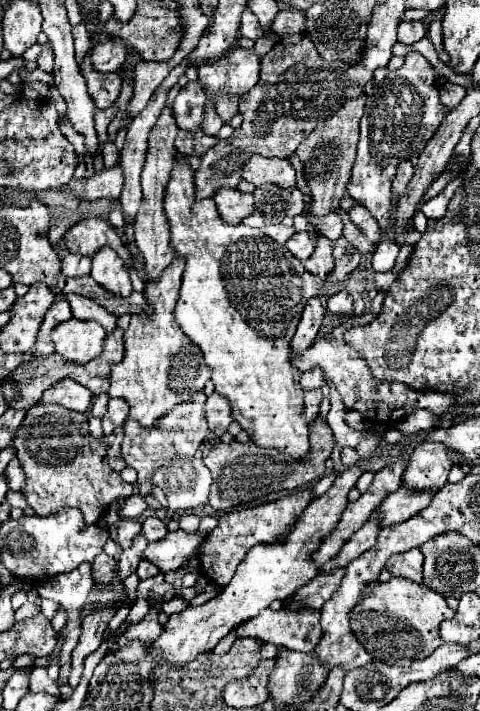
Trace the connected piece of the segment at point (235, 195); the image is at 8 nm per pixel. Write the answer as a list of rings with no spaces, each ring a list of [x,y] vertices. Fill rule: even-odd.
[[[222,189],[214,195],[218,211],[228,225],[240,225],[248,215],[254,213],[254,199],[250,193],[242,193],[238,189]]]

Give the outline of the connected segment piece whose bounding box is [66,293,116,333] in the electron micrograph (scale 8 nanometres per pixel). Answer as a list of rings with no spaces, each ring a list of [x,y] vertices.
[[[74,293],[66,295],[66,299],[68,299],[68,303],[72,307],[72,315],[76,319],[80,319],[80,321],[96,321],[106,329],[106,333],[114,331],[116,317],[110,315],[104,307],[100,307],[98,303],[90,301],[90,299],[82,297],[82,295],[74,295]]]

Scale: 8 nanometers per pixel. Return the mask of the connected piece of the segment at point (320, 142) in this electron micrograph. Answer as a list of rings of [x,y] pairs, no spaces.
[[[352,99],[346,101],[336,115],[332,115],[330,119],[326,119],[324,123],[320,123],[304,143],[298,145],[296,155],[304,165],[306,171],[306,183],[310,183],[310,197],[312,201],[308,203],[308,217],[324,217],[330,213],[336,213],[340,209],[340,199],[348,195],[346,185],[350,181],[350,171],[356,159],[356,147],[358,147],[358,139],[360,139],[360,129],[358,123],[362,119],[364,113],[364,99]]]

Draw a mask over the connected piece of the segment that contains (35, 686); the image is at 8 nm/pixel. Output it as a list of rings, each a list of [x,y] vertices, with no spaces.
[[[36,667],[36,669],[32,671],[32,675],[30,675],[30,691],[32,691],[32,693],[36,693],[36,691],[48,691],[48,693],[52,693],[52,695],[60,695],[56,681],[50,681],[50,679],[48,679],[44,667]]]

